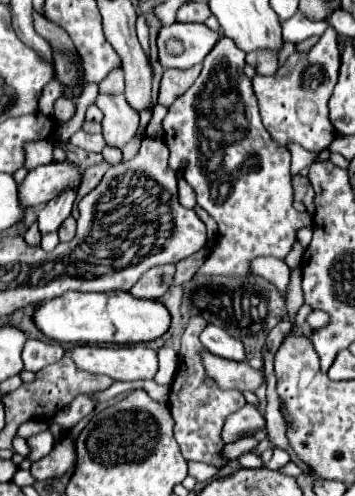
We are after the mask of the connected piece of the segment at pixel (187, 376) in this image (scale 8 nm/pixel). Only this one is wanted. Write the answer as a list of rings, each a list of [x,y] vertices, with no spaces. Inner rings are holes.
[[[192,316],[184,334],[182,334],[182,348],[180,348],[180,354],[178,354],[178,372],[174,376],[174,382],[172,382],[172,390],[170,390],[170,412],[176,420],[176,426],[174,426],[174,436],[176,436],[176,442],[180,444],[180,450],[182,450],[182,456],[190,462],[204,462],[204,464],[210,464],[210,466],[216,466],[216,468],[224,468],[226,466],[226,458],[222,456],[222,448],[224,448],[224,442],[220,438],[220,430],[224,426],[224,420],[228,414],[240,410],[246,400],[242,396],[242,392],[238,390],[222,390],[218,388],[218,384],[206,374],[204,366],[202,366],[202,350],[206,350],[198,336],[200,332],[206,328],[206,320],[204,318],[198,318],[198,316]]]

